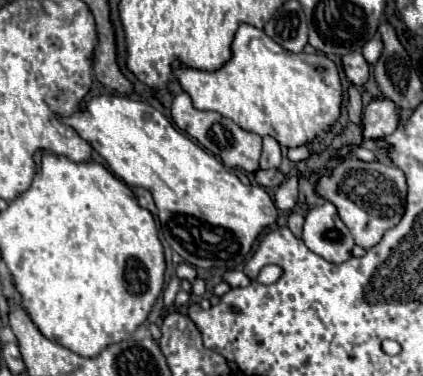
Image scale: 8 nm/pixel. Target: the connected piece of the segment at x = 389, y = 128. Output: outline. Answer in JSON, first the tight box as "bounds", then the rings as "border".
{"bounds":[362,99,398,137],"border":[[[374,99],[364,109],[362,135],[364,137],[384,137],[394,133],[398,127],[398,107],[386,99]]]}

